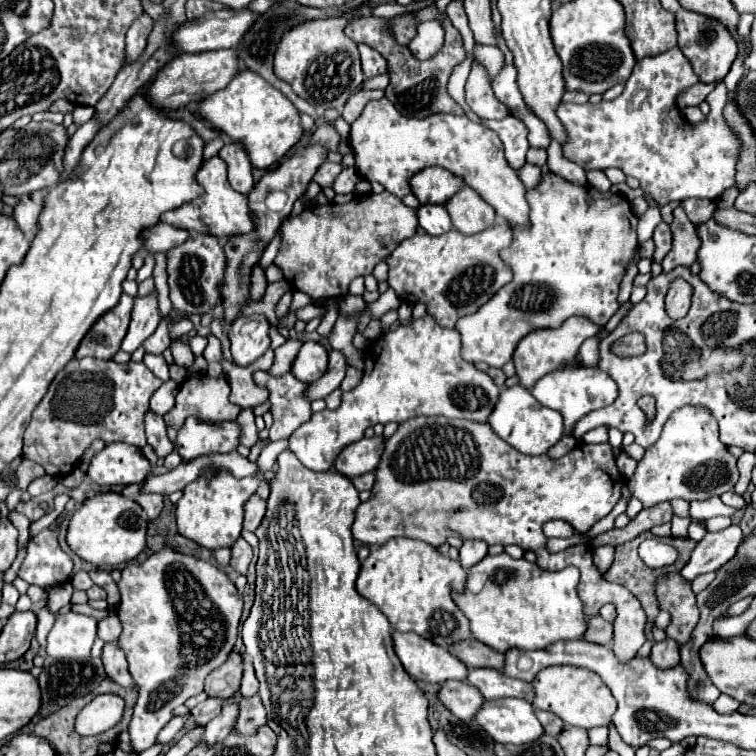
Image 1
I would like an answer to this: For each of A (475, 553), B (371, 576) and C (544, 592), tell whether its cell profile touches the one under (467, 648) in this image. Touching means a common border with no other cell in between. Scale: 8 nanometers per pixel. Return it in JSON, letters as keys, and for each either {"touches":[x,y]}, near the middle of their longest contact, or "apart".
{"A":"apart","B":{"touches":[459,641]},"C":{"touches":[487,645]}}

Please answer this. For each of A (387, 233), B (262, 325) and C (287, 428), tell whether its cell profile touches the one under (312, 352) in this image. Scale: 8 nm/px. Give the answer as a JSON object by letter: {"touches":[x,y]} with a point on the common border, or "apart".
{"A":"apart","B":"apart","C":{"touches":[297,378]}}

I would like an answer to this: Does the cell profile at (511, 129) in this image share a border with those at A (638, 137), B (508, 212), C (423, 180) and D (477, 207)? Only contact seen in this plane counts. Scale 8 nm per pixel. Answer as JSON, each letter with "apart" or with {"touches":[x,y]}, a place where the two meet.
{"A":"apart","B":{"touches":[502,146]},"C":"apart","D":"apart"}

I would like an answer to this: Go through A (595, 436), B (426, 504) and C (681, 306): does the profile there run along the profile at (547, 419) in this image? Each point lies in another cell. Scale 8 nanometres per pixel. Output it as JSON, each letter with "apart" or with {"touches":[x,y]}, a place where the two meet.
{"A":"apart","B":{"touches":[510,444]},"C":"apart"}

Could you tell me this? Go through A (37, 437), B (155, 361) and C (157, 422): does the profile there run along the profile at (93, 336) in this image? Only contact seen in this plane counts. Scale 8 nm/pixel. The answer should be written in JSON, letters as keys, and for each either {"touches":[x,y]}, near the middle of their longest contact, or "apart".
{"A":{"touches":[93,357]},"B":"apart","C":"apart"}

